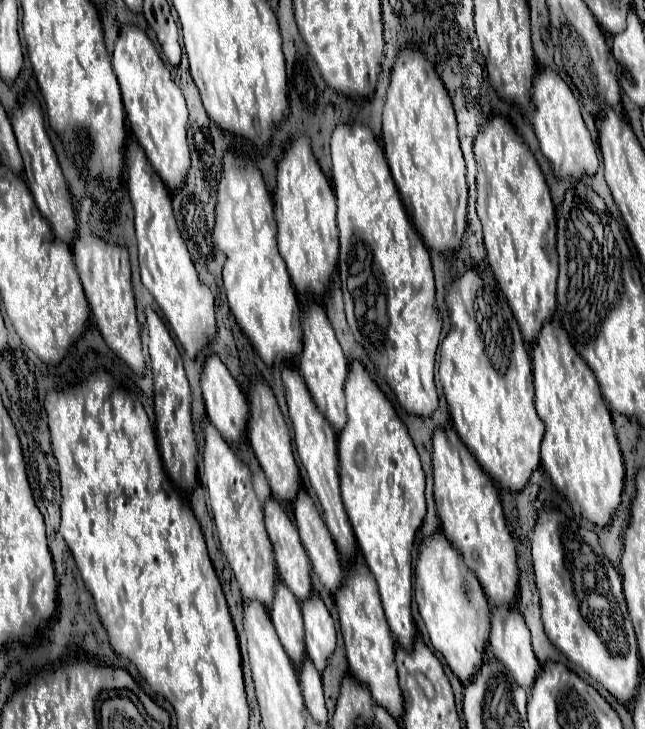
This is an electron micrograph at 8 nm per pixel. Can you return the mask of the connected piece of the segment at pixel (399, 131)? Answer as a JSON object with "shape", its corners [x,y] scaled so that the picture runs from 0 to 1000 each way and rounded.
{"shape":[[[622,67],[594,147],[597,215],[647,320],[674,344],[709,344],[724,314],[724,246],[699,133],[659,73]]]}

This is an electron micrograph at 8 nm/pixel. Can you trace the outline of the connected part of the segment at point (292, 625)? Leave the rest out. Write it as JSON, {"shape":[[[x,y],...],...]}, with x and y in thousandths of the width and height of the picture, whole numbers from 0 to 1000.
{"shape":[[[429,794],[426,822],[417,835],[417,846],[429,863],[436,885],[442,888],[448,904],[464,915],[473,901],[473,879],[470,879],[470,849],[460,819],[442,808],[442,800]]]}

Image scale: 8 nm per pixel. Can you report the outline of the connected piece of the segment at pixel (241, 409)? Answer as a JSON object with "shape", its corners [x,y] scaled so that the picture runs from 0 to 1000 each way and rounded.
{"shape":[[[340,487],[321,490],[321,495],[315,501],[315,512],[312,512],[312,534],[315,534],[318,558],[321,558],[321,572],[327,575],[333,588],[349,599],[352,608],[371,608],[371,602],[383,586],[383,569],[386,569],[383,545],[377,542],[374,531],[367,528],[367,523],[361,520],[361,514],[355,512],[355,506],[349,503],[349,498],[343,495]]]}

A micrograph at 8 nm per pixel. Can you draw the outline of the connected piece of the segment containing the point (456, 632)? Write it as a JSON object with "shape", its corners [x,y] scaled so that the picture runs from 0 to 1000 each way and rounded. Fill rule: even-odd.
{"shape":[[[678,728],[653,745],[643,778],[643,824],[662,857],[671,888],[690,901],[702,923],[724,937],[749,909],[749,890],[758,879],[761,838],[740,789],[715,770],[715,759]]]}

